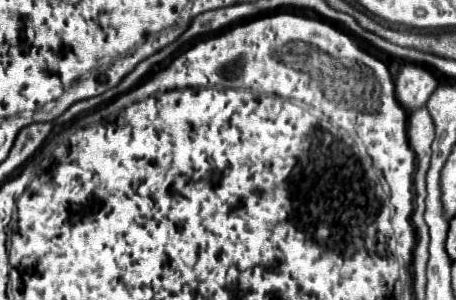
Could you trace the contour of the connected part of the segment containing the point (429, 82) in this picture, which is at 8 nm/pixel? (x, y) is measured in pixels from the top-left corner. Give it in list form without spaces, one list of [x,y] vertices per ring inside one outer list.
[[[407,63],[395,79],[395,97],[403,109],[415,111],[427,105],[431,93],[437,89],[433,73],[421,65]]]

